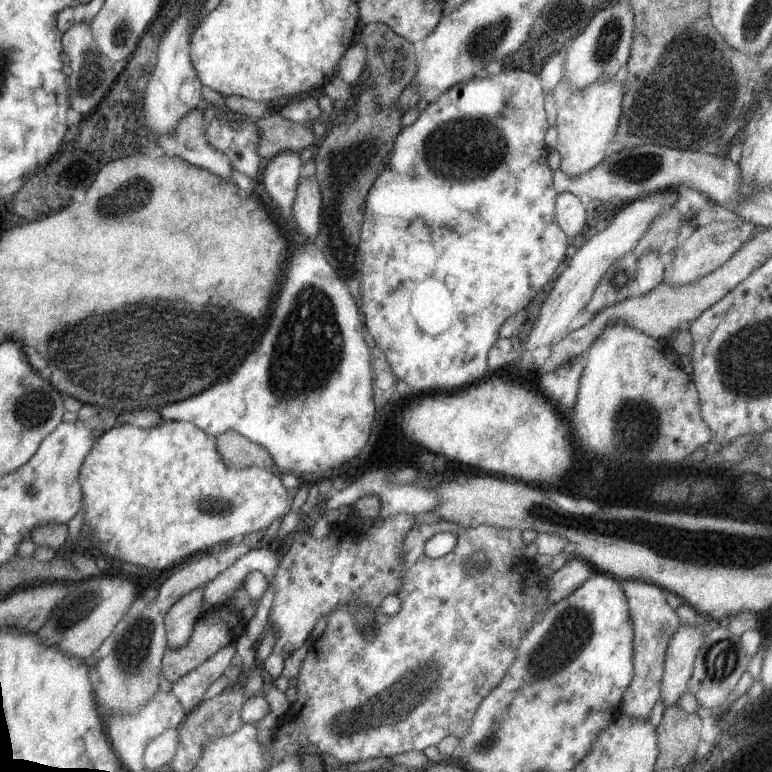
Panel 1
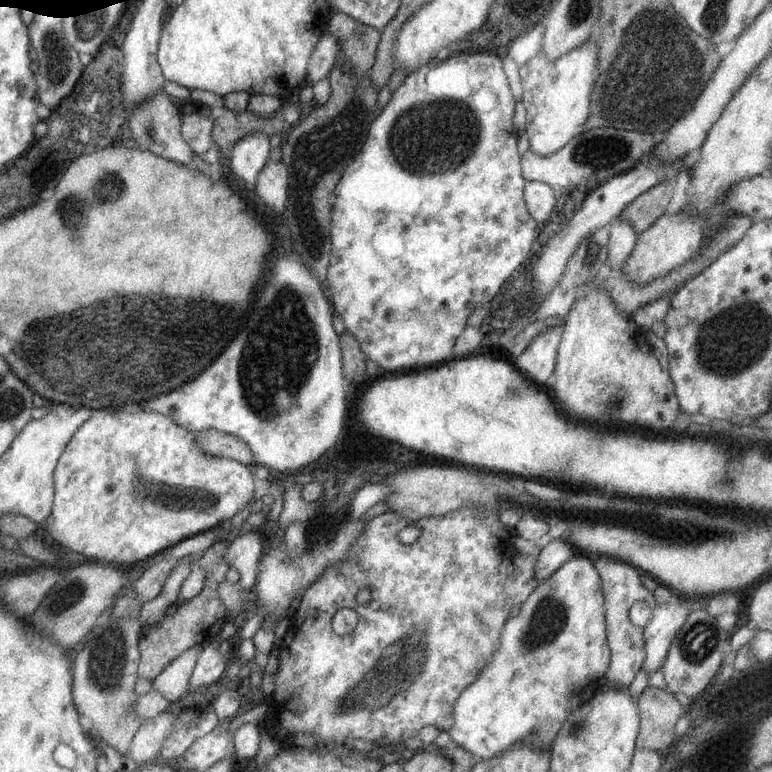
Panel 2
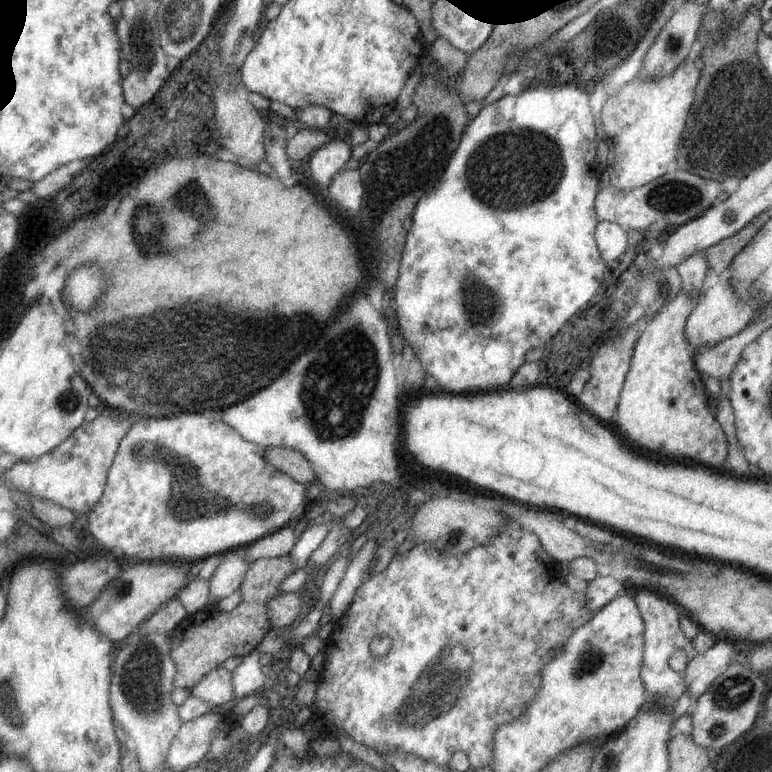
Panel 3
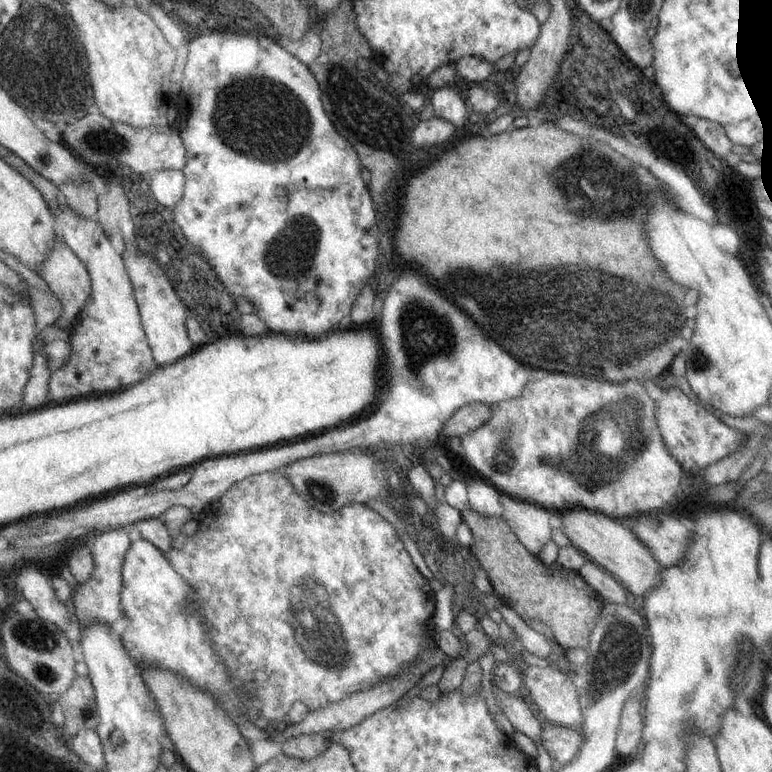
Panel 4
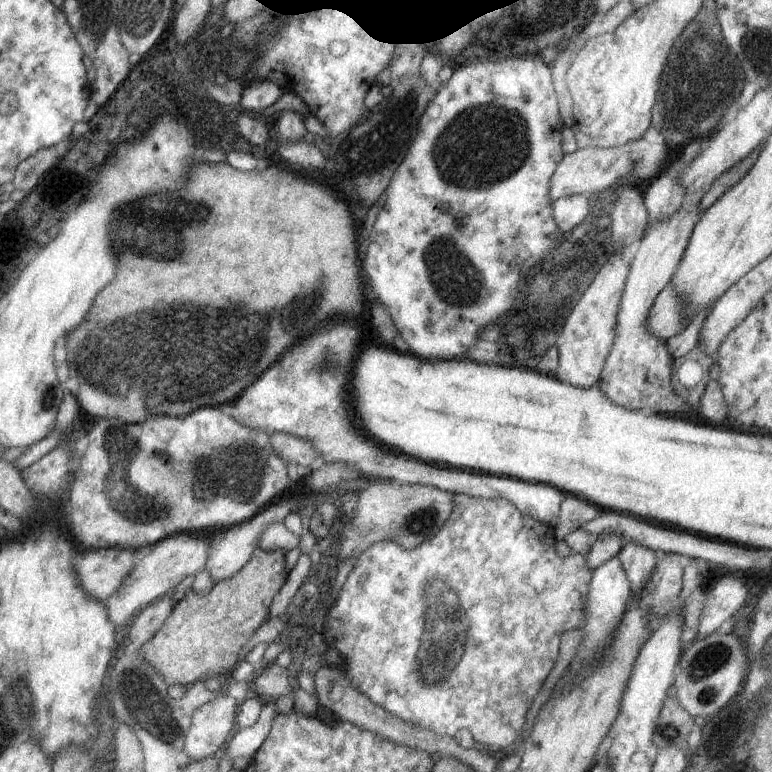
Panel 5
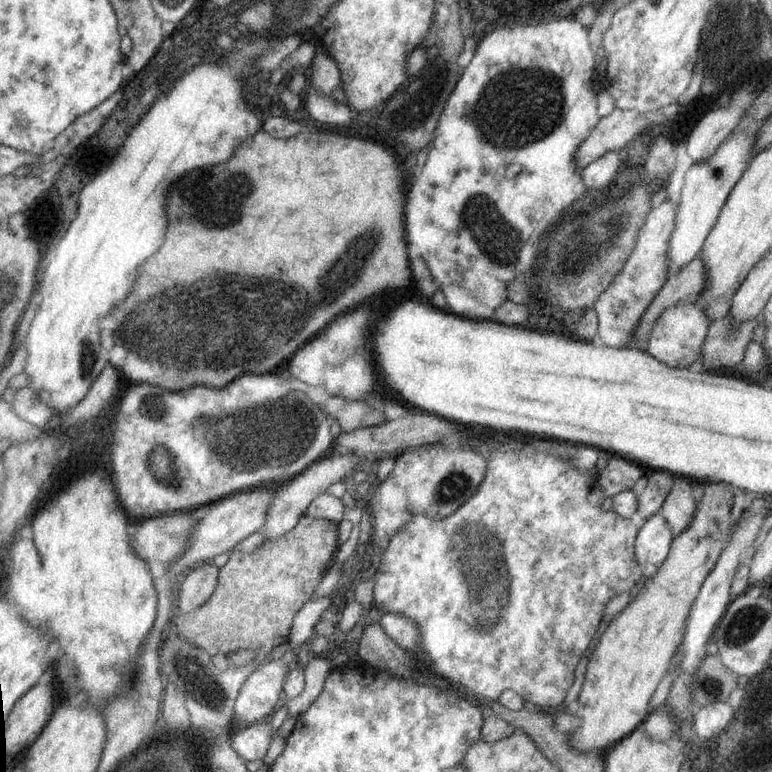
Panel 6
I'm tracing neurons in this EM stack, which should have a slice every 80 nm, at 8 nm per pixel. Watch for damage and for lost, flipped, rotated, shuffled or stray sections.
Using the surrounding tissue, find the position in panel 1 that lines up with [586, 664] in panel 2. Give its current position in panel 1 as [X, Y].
[611, 678]

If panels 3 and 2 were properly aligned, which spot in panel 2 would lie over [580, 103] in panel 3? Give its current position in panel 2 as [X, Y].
[499, 65]

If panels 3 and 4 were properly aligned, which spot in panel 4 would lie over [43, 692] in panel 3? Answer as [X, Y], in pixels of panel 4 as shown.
[719, 658]

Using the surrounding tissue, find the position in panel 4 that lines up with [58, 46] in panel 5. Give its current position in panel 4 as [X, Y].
[678, 6]

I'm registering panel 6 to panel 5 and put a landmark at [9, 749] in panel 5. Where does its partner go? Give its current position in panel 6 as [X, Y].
[54, 721]

